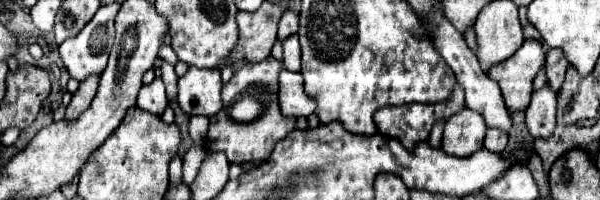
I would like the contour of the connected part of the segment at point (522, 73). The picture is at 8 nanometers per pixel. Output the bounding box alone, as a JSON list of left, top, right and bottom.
[487,40,545,112]

